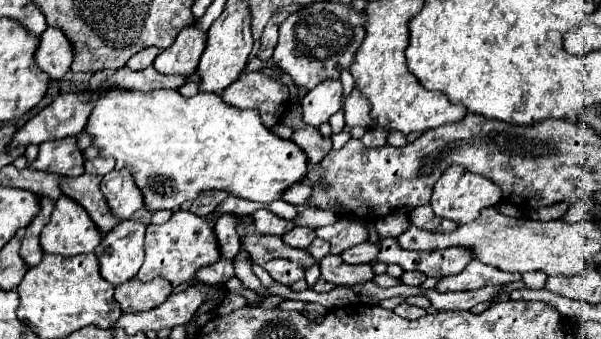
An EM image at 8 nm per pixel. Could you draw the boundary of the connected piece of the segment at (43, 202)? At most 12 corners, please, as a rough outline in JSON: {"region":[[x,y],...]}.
{"region":[[40,196],[40,212],[26,226],[20,256],[36,266],[44,252],[40,232],[48,224],[54,200]]}

